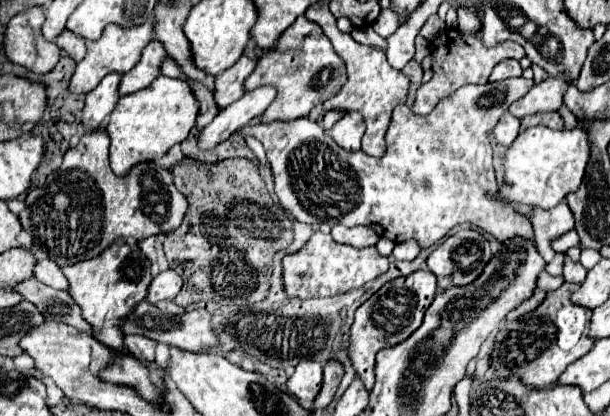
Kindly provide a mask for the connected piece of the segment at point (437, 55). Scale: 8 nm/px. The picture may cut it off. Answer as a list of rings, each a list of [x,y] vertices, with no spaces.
[[[454,28],[446,30],[444,34],[438,34],[438,38],[434,38],[430,42],[430,56],[432,56],[432,80],[426,82],[424,86],[418,88],[416,92],[416,100],[414,100],[414,106],[412,106],[412,112],[414,114],[430,114],[430,110],[446,96],[454,94],[460,86],[464,84],[486,84],[488,82],[488,76],[492,72],[492,68],[506,60],[506,58],[524,58],[524,48],[516,42],[500,42],[492,48],[486,48],[484,42],[482,42],[482,34],[476,32],[474,36],[470,34],[462,34]]]

